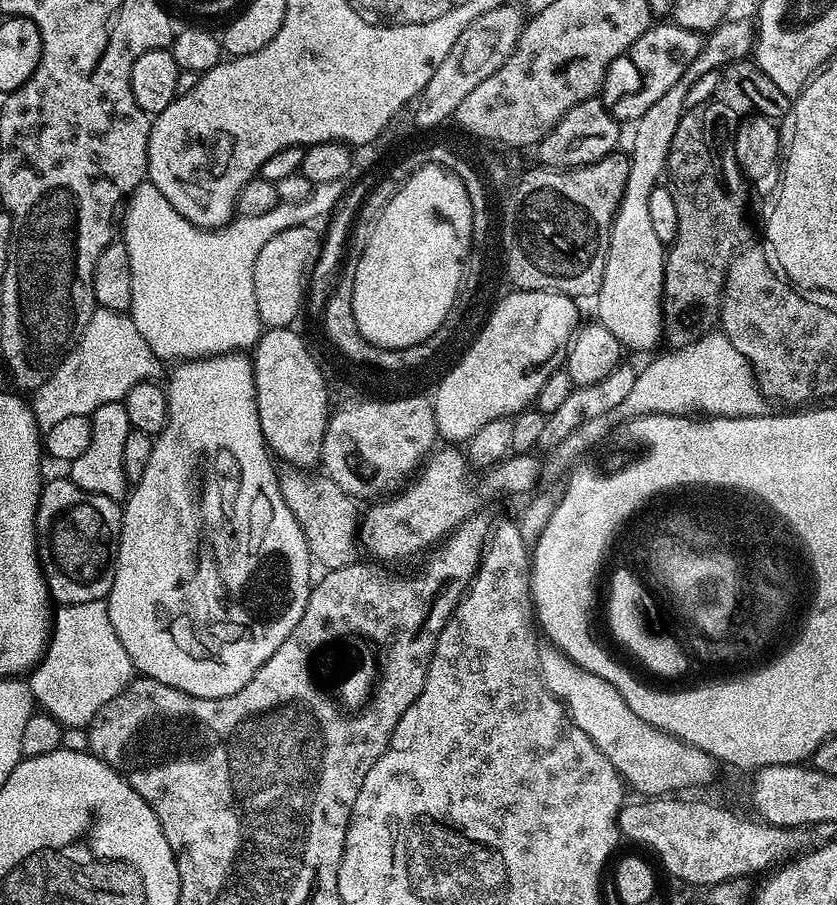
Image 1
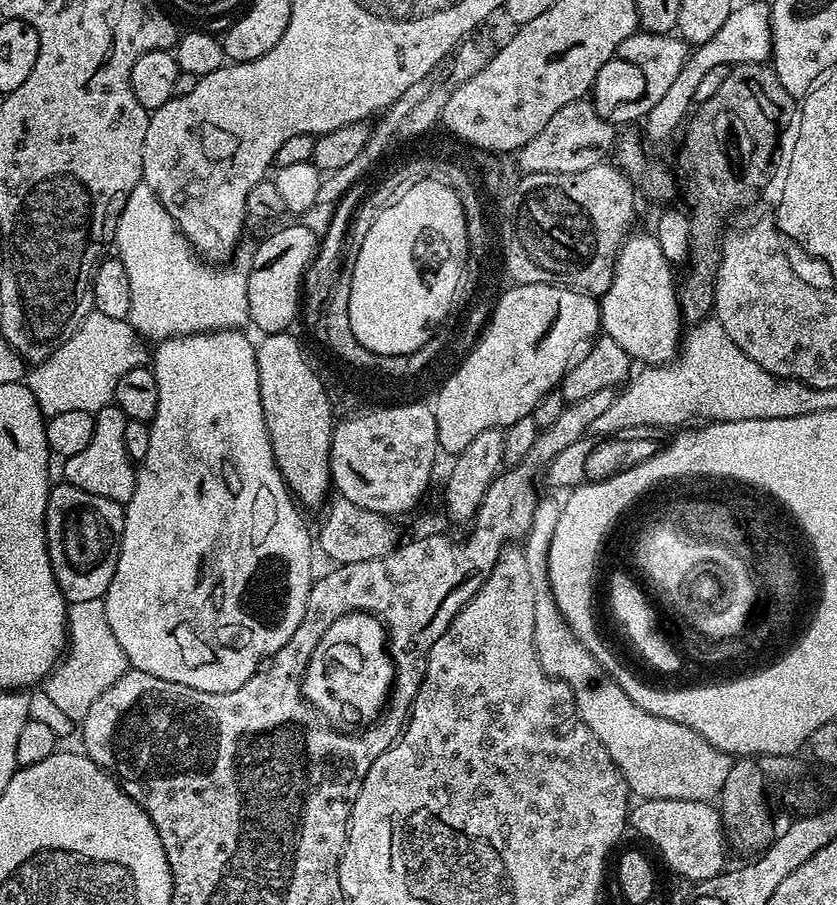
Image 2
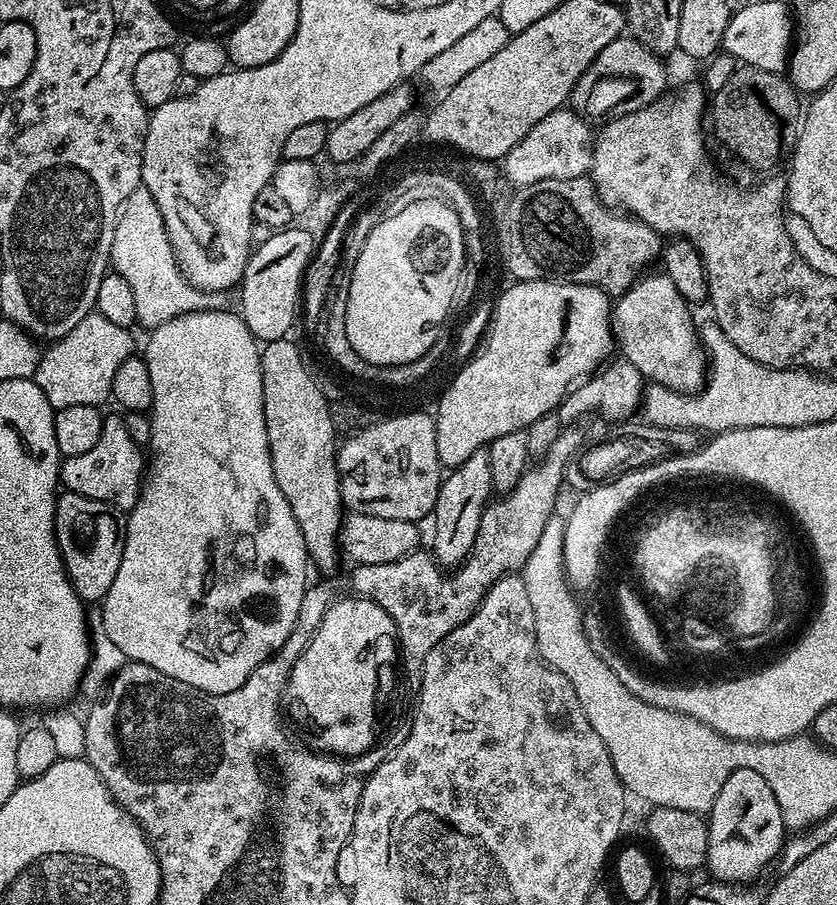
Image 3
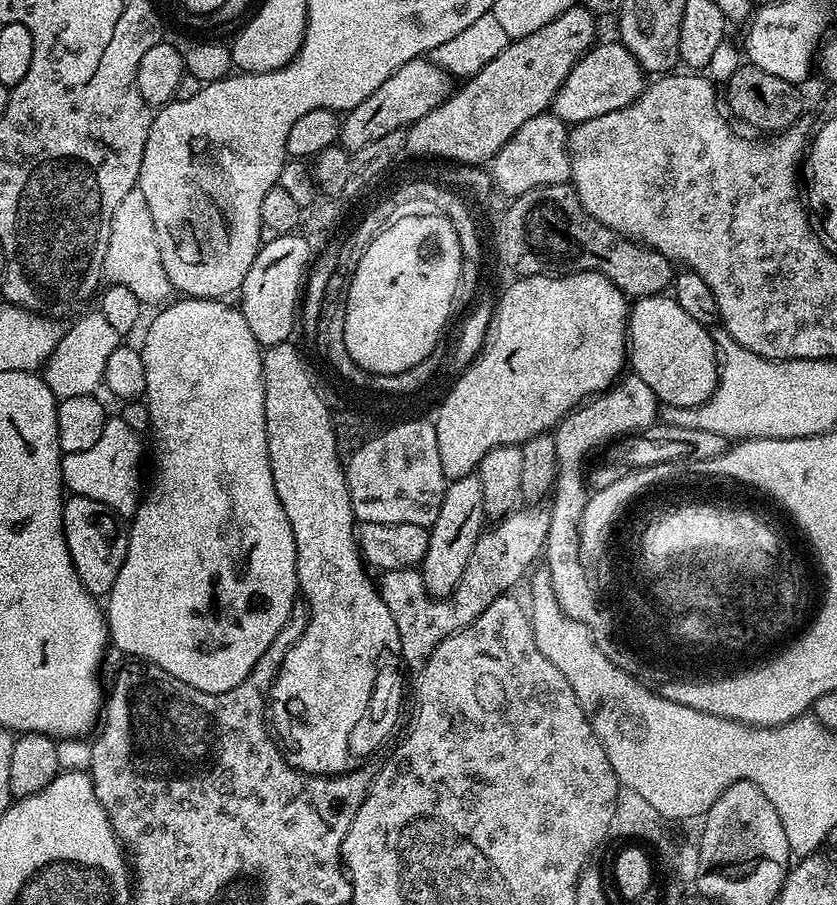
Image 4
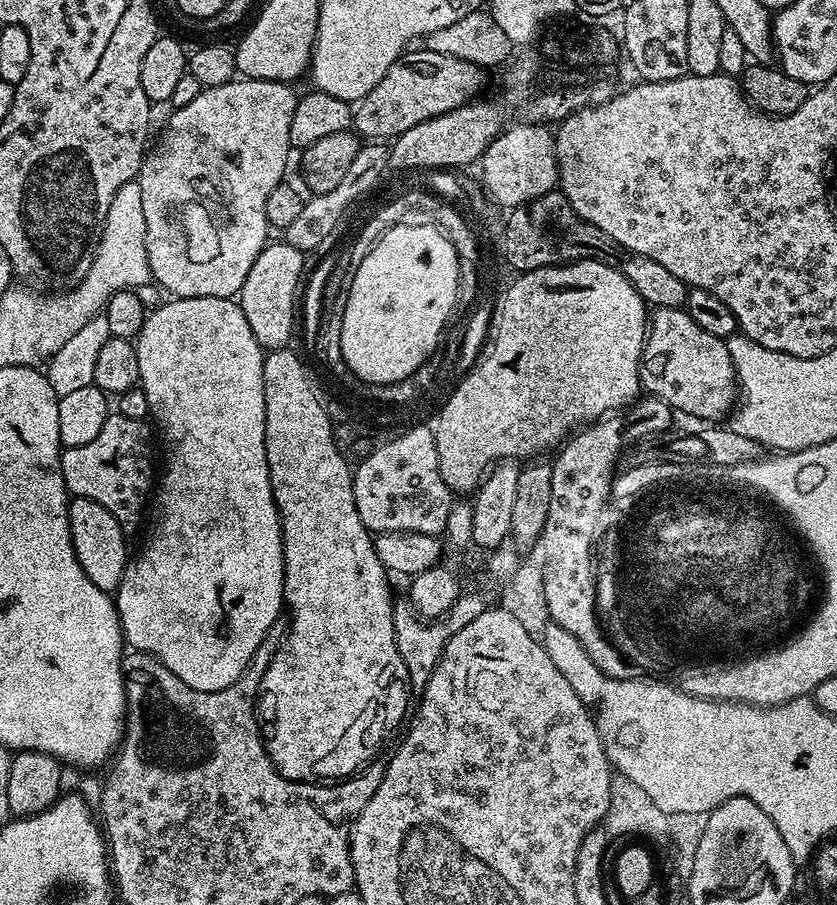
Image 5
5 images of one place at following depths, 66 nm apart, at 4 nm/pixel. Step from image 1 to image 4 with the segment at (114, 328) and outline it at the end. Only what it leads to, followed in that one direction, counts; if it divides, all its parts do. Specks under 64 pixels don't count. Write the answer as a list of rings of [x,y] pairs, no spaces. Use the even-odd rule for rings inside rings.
[[[98,310],[80,317],[64,331],[58,346],[42,369],[42,375],[51,392],[61,401],[66,398],[93,395],[103,383],[106,361],[120,343],[116,330]]]

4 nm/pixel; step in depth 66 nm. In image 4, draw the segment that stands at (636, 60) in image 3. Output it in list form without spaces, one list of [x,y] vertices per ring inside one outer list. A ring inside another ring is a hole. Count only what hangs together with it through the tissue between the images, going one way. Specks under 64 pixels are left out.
[[[597,42],[572,67],[566,82],[562,82],[552,100],[550,111],[562,123],[575,126],[633,104],[643,94],[645,87],[646,73],[627,46],[619,42]]]

